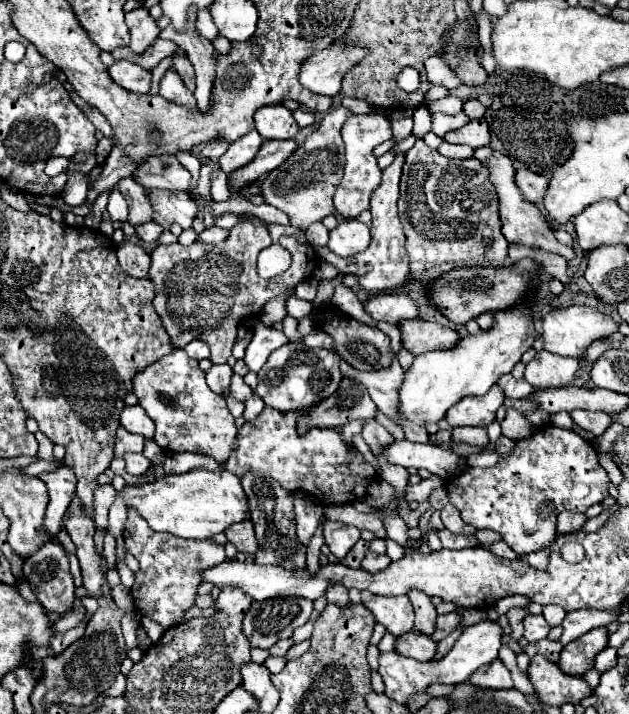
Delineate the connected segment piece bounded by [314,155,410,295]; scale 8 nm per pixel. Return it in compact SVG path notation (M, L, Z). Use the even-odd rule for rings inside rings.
M396 155L394 163L382 171L382 185L374 191L374 197L370 199L372 243L364 253L356 253L352 257L338 257L338 255L330 255L332 251L328 251L326 247L314 247L322 261L334 265L340 273L356 275L360 287L364 287L368 293L374 293L374 295L402 287L410 275L410 259L406 253L406 235L404 235L404 229L402 229L402 223L398 217L398 207L396 207L396 201L400 195L398 183L400 183L402 165L404 165L404 155Z

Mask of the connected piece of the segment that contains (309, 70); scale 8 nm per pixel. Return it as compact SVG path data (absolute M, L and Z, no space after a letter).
M344 43L334 45L308 57L300 67L300 83L318 95L334 97L340 91L340 81L350 65L360 63L366 57L366 51L354 45L344 47Z

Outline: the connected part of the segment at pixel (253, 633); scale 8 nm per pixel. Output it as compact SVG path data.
M302 597L254 601L244 617L244 635L252 647L268 649L276 641L292 637L292 631L310 619L312 607L314 603Z

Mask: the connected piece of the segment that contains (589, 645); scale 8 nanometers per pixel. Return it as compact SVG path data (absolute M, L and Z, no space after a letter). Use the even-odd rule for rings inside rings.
M594 627L590 633L584 633L576 641L570 641L560 653L560 669L566 675L584 675L588 669L594 667L596 655L608 645L608 629Z

